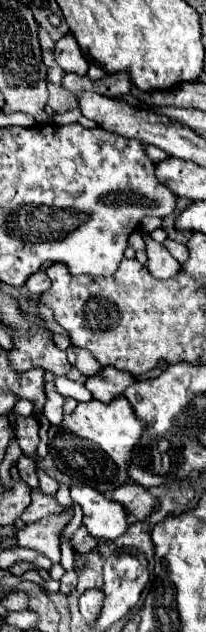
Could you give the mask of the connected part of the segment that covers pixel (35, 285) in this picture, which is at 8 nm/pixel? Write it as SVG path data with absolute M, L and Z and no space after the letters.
M38 270L38 272L34 272L34 274L28 278L26 288L28 288L32 294L40 296L42 292L46 292L46 290L50 288L50 278L46 276L44 270Z

